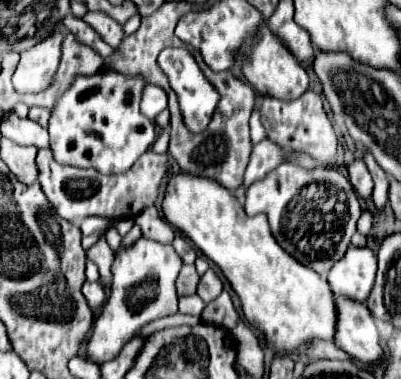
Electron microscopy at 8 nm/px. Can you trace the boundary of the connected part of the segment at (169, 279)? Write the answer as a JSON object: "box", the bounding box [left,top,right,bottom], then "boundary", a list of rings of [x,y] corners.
{"box":[87,237,183,363],"boundary":[[[139,237],[131,247],[121,247],[115,251],[115,261],[111,265],[111,295],[103,305],[101,315],[95,319],[87,341],[87,357],[91,361],[105,363],[115,359],[121,347],[131,341],[145,323],[177,313],[175,279],[181,265],[183,261],[171,245],[161,245],[147,237]]]}

